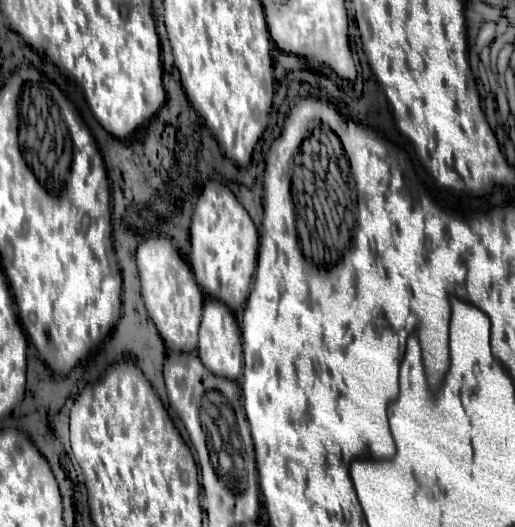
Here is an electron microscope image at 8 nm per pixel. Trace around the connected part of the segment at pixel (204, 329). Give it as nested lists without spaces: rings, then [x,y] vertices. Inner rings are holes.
[[[208,298],[204,302],[198,356],[200,356],[202,364],[216,376],[236,380],[242,374],[242,340],[240,340],[240,332],[238,332],[238,322],[236,322],[234,312],[230,312],[230,308],[226,308],[226,304],[218,304],[218,300]]]

